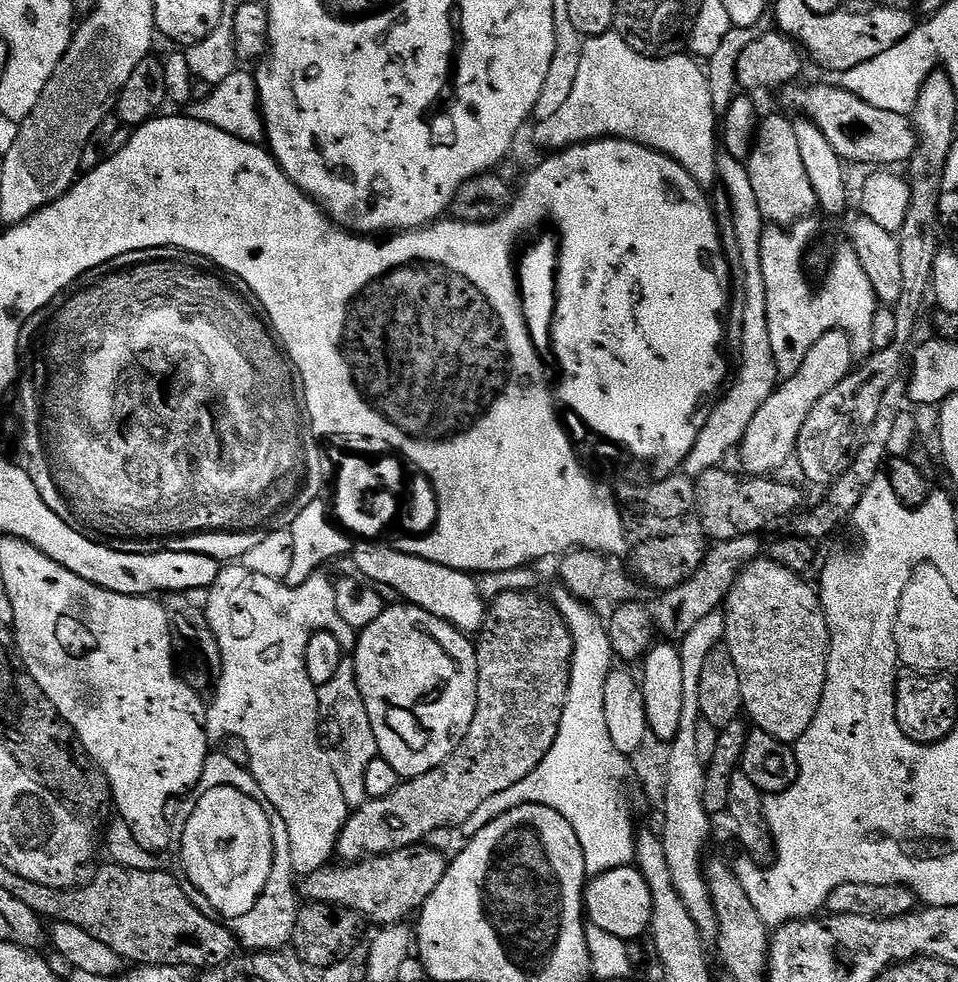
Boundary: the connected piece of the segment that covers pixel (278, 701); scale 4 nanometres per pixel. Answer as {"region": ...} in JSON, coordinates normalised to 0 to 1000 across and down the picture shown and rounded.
{"region":[[[234,576],[231,577],[230,587],[216,600],[217,615],[215,614],[215,622],[219,633],[219,642],[223,642],[223,650],[228,650],[228,658],[230,659],[230,687],[223,697],[225,710],[222,711],[221,717],[219,713],[215,721],[217,752],[218,755],[225,756],[225,754],[236,753],[237,749],[247,749],[255,757],[255,762],[259,765],[259,775],[257,774],[259,785],[263,787],[264,792],[269,796],[269,800],[273,800],[273,809],[278,809],[278,813],[282,813],[286,825],[290,825],[290,829],[294,829],[294,837],[299,837],[299,849],[303,849],[303,878],[305,879],[306,889],[313,894],[343,883],[346,876],[342,875],[348,875],[351,872],[351,858],[356,845],[359,844],[359,838],[363,836],[365,830],[361,813],[357,811],[357,800],[353,800],[353,788],[349,788],[347,770],[334,759],[334,729],[336,733],[334,706],[332,698],[324,695],[324,686],[319,684],[319,658],[324,654],[326,645],[331,643],[332,637],[337,636],[334,634],[337,633],[338,627],[334,623],[346,624],[351,617],[351,600],[348,592],[342,592],[336,586],[329,585],[317,596],[307,599],[304,594],[264,584],[254,576]]]}

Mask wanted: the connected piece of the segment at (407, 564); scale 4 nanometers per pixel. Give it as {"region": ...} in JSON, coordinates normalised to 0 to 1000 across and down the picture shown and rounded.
{"region":[[[401,554],[371,555],[367,570],[379,590],[398,600],[410,599],[419,612],[436,617],[462,631],[469,631],[474,638],[485,646],[497,646],[505,638],[507,610],[500,603],[498,588],[487,582],[479,582],[445,568],[429,566],[405,558]]]}

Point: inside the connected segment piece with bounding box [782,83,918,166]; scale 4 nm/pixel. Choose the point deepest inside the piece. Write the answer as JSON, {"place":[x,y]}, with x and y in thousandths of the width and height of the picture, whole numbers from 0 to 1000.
{"place":[896,133]}

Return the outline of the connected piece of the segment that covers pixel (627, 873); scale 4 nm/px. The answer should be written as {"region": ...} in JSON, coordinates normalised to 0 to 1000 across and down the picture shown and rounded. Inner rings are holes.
{"region":[[[642,884],[627,892],[617,893],[610,909],[613,936],[620,943],[633,947],[641,955],[661,959],[681,944],[681,910],[674,894],[667,884]]]}

